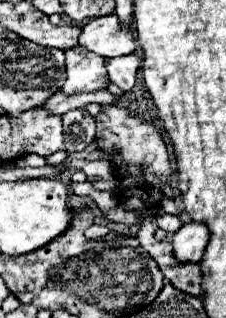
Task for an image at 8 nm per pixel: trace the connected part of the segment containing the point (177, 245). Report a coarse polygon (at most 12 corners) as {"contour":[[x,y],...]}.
{"contour":[[187,222],[173,234],[181,262],[199,262],[209,242],[203,222]]}

